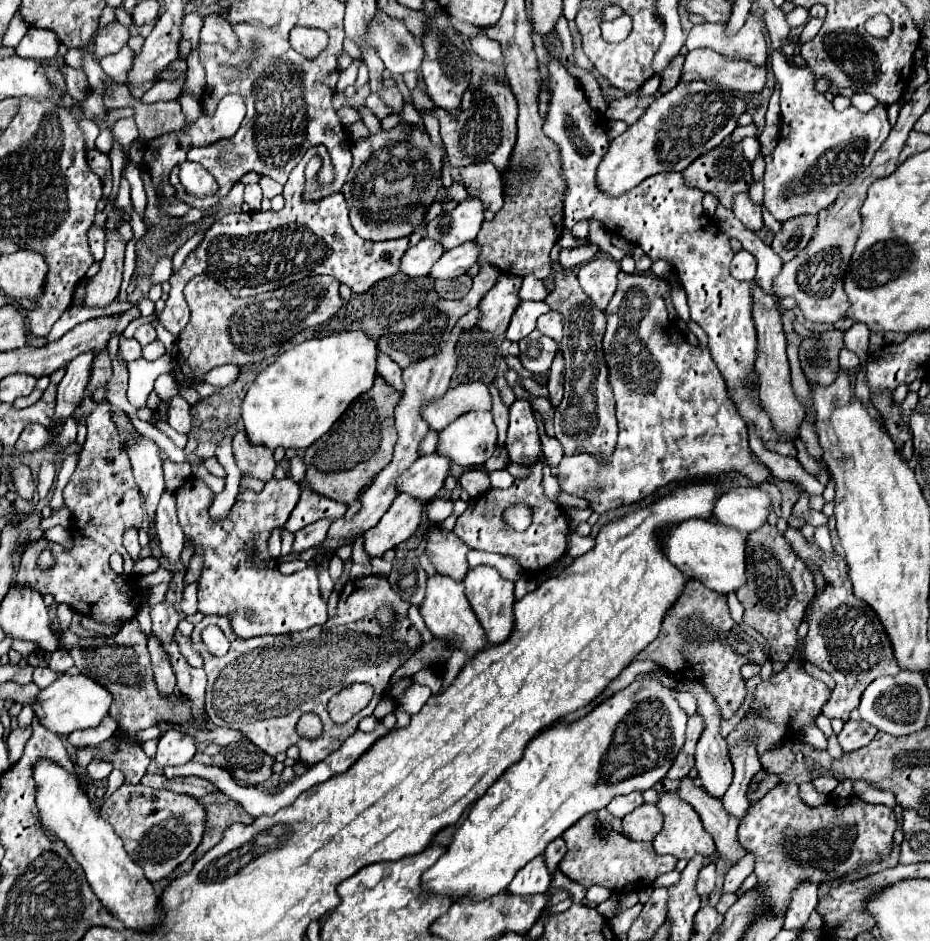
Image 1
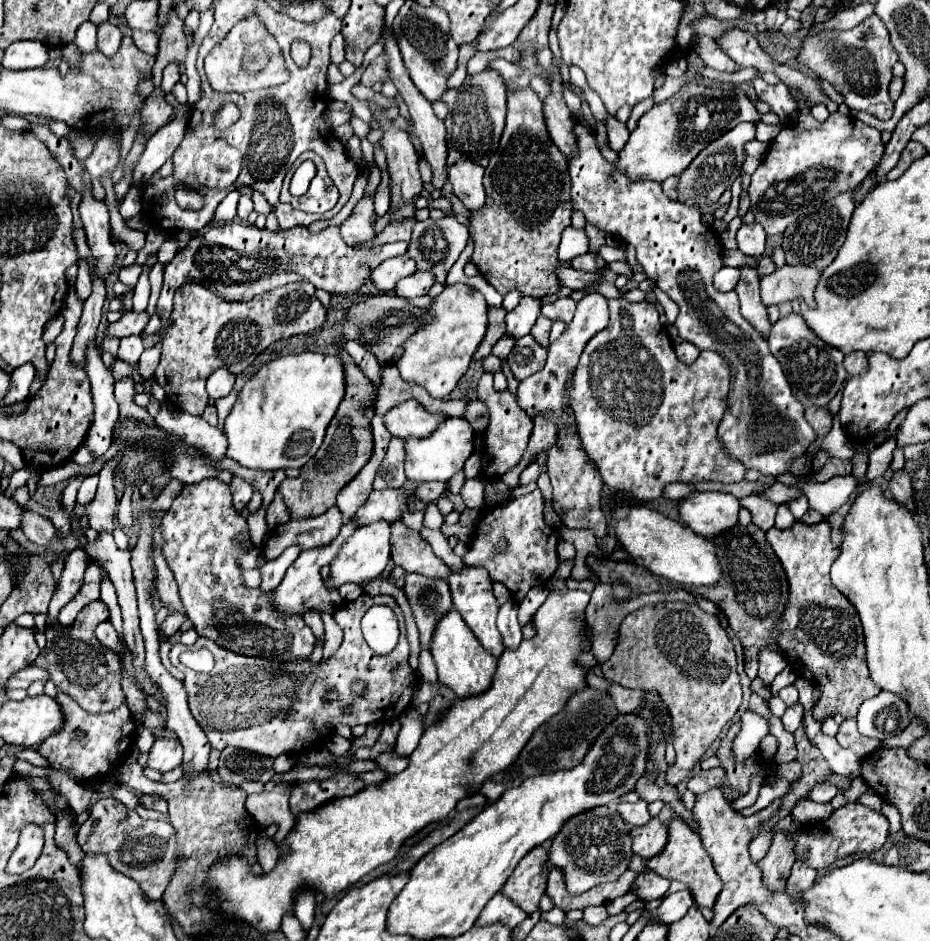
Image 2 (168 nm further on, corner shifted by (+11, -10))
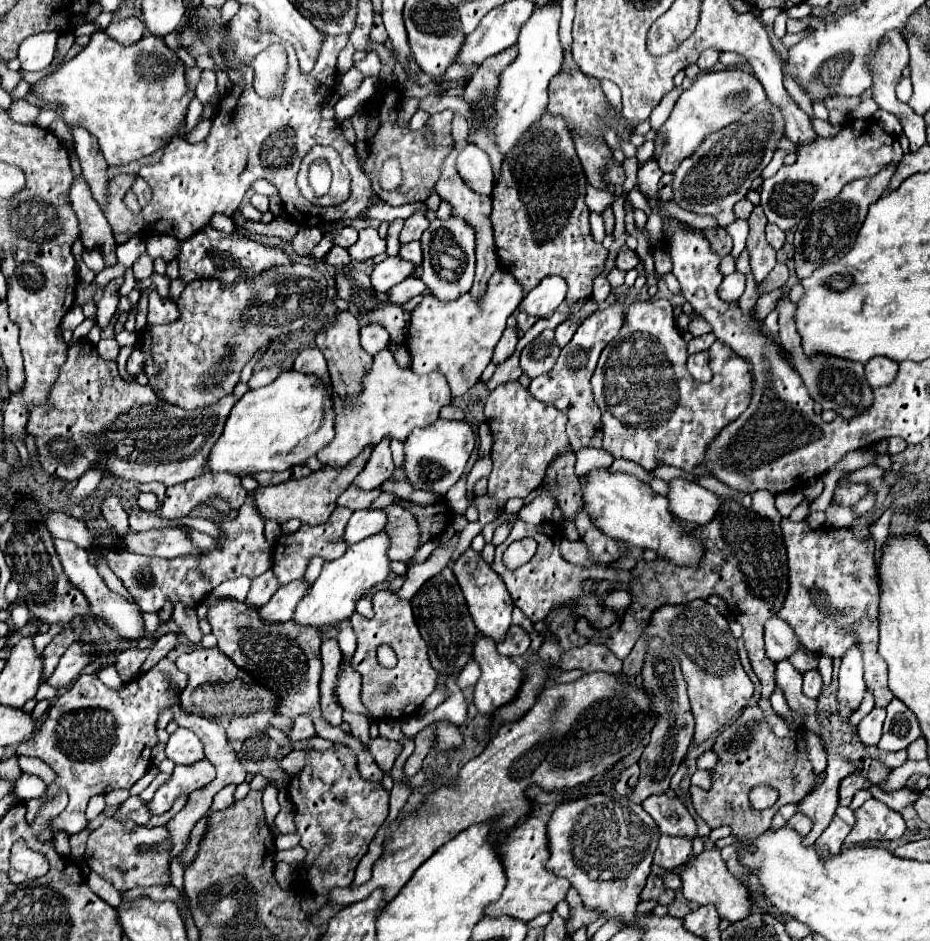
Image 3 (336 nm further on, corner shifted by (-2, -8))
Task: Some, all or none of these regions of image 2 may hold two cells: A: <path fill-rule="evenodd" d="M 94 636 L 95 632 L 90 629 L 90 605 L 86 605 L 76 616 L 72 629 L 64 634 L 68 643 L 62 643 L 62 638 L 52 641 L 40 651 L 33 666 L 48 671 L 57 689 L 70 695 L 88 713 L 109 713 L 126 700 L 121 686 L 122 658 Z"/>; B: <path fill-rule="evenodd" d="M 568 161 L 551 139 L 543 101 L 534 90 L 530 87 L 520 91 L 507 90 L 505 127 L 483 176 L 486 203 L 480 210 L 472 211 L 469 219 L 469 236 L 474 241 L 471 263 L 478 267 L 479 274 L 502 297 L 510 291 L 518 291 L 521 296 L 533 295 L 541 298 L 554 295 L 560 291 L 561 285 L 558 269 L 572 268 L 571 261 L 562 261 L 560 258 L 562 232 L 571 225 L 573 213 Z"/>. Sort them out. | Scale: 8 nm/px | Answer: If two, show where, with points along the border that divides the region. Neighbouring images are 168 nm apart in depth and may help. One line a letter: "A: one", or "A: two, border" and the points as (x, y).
A: one
B: one

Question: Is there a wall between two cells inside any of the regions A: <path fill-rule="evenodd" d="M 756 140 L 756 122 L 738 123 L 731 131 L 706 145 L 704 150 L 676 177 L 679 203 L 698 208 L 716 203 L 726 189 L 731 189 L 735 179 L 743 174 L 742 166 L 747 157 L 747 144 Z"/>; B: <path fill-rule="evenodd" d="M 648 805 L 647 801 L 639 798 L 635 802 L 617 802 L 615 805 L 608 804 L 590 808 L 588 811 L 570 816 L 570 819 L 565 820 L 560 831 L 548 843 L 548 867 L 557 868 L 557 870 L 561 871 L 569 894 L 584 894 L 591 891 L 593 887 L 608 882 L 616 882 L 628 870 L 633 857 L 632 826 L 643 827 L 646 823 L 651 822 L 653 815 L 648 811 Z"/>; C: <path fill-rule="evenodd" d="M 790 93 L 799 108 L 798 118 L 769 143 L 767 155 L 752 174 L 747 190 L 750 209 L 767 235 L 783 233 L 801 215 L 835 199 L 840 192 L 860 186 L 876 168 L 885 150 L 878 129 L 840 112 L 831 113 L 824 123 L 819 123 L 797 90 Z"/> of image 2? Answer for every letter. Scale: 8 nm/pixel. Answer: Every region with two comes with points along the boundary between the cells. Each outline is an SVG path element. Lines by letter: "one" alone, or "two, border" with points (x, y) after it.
A: one
B: two, border (615, 804), (616, 810), (631, 826)
C: one

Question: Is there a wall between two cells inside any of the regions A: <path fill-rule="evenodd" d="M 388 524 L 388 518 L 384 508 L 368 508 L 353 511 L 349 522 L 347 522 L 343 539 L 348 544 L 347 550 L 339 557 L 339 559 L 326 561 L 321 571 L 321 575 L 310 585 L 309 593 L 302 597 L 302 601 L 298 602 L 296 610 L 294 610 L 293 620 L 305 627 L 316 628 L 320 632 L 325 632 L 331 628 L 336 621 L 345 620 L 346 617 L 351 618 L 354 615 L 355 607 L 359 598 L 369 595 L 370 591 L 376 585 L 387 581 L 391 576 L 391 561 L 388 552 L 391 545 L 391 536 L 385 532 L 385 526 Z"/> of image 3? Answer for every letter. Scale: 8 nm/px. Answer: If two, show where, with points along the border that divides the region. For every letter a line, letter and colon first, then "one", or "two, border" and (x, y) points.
A: two, border (384, 530), (375, 532), (348, 545)

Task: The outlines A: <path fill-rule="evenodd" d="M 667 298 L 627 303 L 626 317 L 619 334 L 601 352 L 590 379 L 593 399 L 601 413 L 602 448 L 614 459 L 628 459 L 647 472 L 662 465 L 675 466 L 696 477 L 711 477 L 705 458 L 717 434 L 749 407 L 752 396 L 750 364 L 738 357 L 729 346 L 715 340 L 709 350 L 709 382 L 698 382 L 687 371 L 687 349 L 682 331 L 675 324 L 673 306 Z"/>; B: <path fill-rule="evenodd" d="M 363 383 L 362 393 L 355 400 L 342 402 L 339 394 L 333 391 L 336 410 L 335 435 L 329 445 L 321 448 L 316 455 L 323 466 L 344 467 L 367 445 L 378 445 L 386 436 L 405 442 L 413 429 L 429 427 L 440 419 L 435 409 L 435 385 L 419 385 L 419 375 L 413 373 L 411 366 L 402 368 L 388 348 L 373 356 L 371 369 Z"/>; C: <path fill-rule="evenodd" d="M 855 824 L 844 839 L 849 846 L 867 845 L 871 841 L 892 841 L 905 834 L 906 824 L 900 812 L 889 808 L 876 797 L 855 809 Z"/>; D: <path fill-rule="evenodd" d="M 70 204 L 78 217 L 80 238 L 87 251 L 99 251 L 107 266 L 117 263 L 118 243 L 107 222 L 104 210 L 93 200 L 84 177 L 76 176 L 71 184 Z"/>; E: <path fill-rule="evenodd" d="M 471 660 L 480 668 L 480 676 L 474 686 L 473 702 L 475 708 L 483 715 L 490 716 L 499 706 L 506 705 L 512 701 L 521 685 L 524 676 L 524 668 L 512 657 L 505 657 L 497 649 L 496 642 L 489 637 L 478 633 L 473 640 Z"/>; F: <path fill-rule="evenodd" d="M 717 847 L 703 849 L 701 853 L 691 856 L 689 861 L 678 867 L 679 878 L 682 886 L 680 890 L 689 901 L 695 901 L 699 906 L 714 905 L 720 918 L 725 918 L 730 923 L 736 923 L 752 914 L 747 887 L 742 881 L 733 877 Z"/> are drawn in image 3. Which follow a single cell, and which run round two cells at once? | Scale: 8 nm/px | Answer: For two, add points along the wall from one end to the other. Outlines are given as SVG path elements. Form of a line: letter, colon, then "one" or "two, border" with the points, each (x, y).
A: one
B: one
C: one
D: one
E: one
F: one

